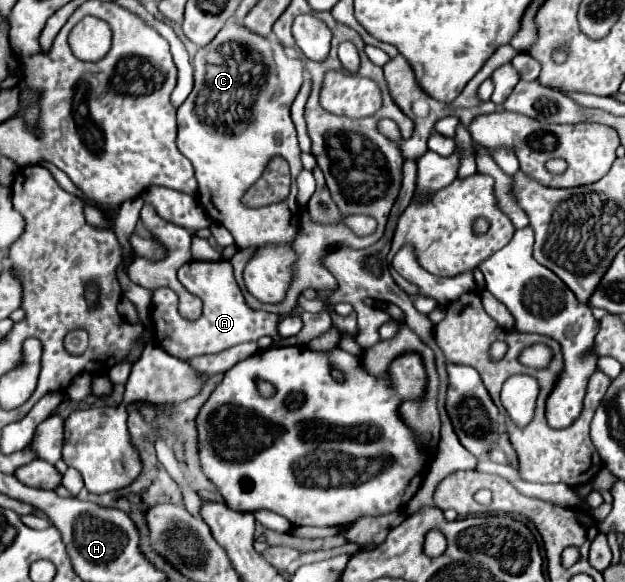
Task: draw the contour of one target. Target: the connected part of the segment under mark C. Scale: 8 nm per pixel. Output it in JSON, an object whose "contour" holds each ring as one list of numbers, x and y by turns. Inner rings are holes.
{"contour":[[228,22,210,44,206,44,196,52,192,60,194,88,186,98,186,102,178,108,178,150,192,162,196,170,196,180,200,184,198,200,212,220,220,222,232,232,240,248,248,248,248,246,258,248,256,256,248,262,244,270,244,282,252,296,256,296,260,302,272,302,272,304,284,298,284,292,290,284,292,278,290,266,294,262,294,252,290,250,290,242,294,240,300,228,302,208,296,202,294,180,302,170,302,162,300,162,300,148,296,140,296,128,290,120,290,104,294,102,304,82,304,62,300,58,286,58,284,54,278,58,274,48,276,46,268,38,248,32,242,24],[272,156,282,156,290,162,290,172,292,172,290,196,278,204,270,204,264,208,242,206,240,202,242,194,248,190,248,186,252,186,260,178,262,170,266,168]]}

